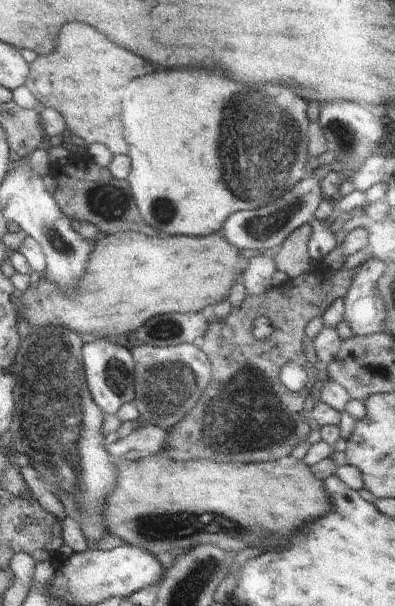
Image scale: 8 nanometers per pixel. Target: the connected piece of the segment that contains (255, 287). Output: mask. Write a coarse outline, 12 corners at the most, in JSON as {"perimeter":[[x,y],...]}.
{"perimeter":[[261,253],[248,259],[246,293],[259,297],[272,287],[277,266]]}

